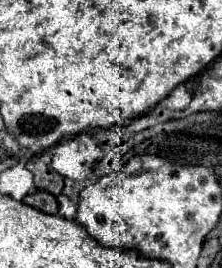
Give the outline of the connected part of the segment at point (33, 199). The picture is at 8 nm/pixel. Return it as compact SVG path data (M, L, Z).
M34 191L28 197L24 197L24 203L28 203L34 209L40 209L50 215L58 215L58 201L50 191Z

